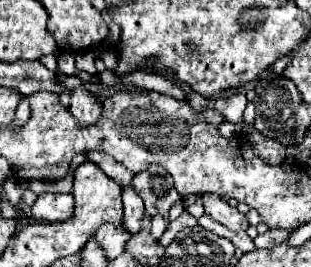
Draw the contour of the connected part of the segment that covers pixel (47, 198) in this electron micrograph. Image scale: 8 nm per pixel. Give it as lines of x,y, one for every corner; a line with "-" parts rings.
39,194
31,206
31,214
37,222
61,222
73,212
73,194

